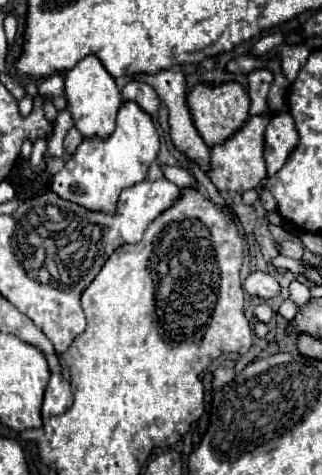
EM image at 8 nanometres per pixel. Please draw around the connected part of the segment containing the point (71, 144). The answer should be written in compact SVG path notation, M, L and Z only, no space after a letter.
M71 127L71 129L67 131L67 135L65 135L65 153L67 153L67 155L73 155L73 151L79 147L81 141L83 141L81 133L79 133L75 127Z

